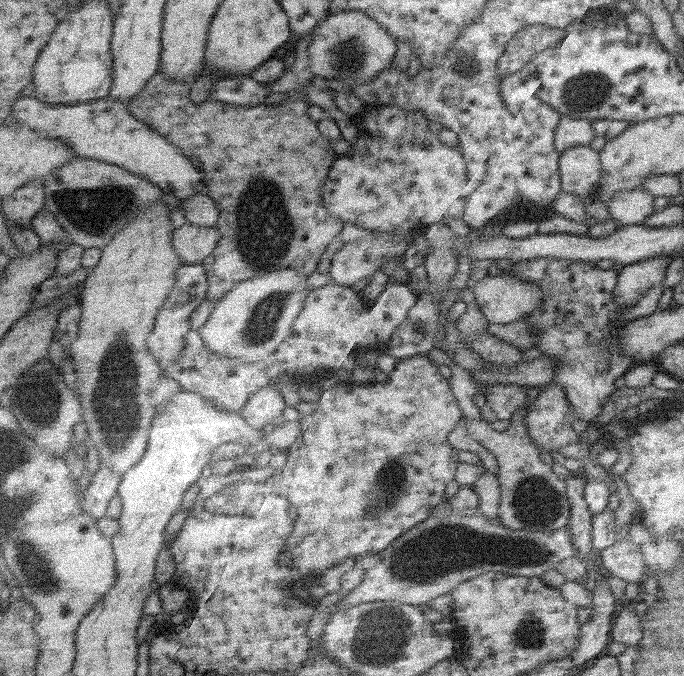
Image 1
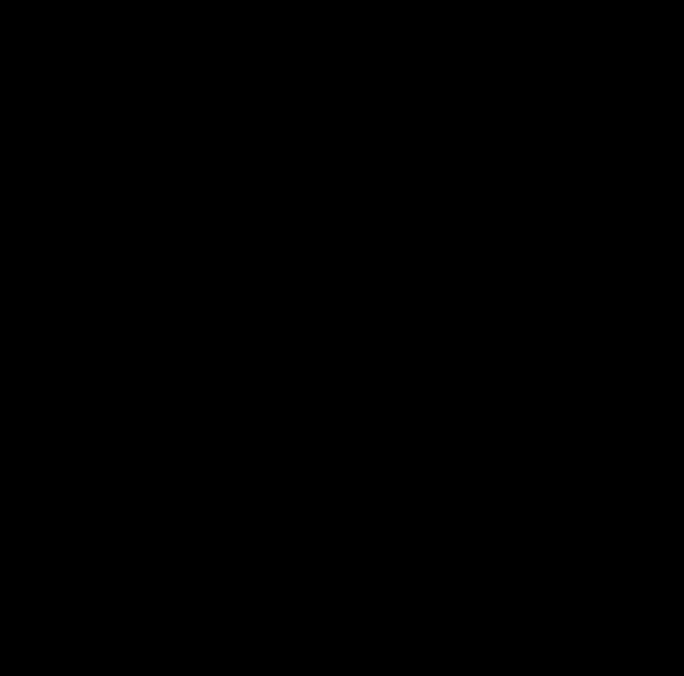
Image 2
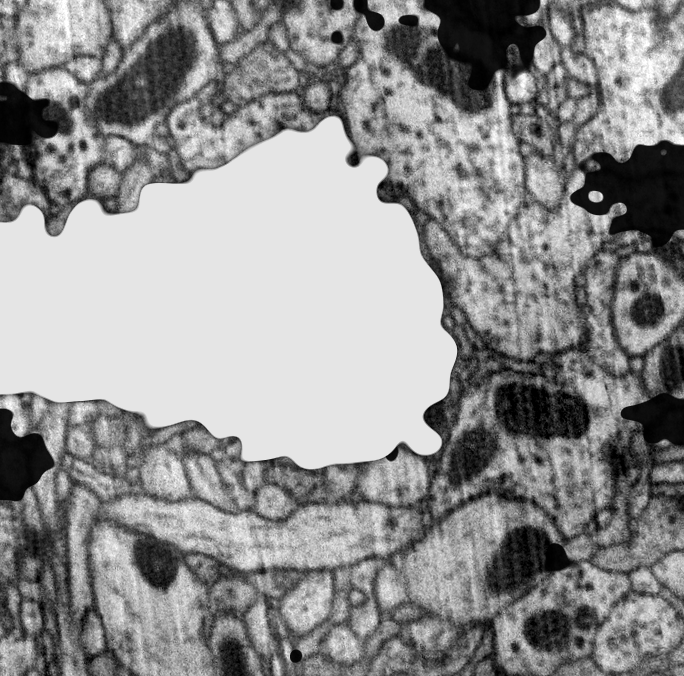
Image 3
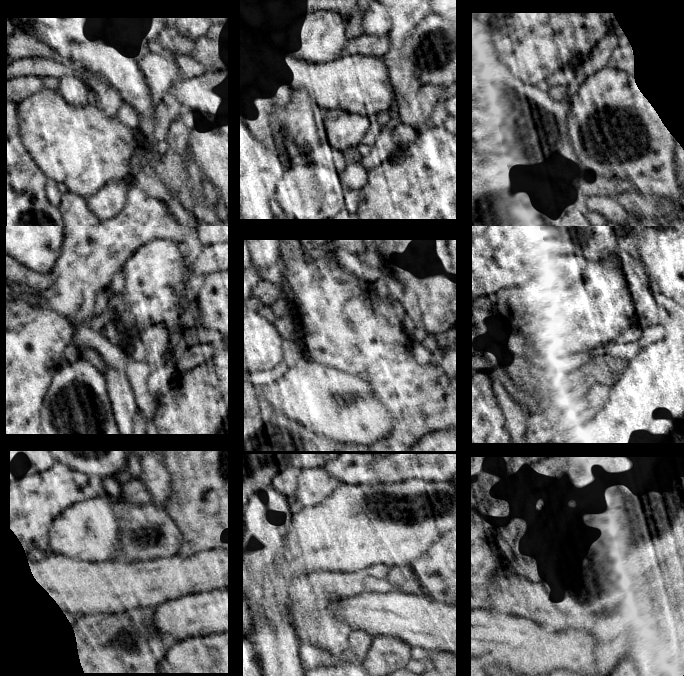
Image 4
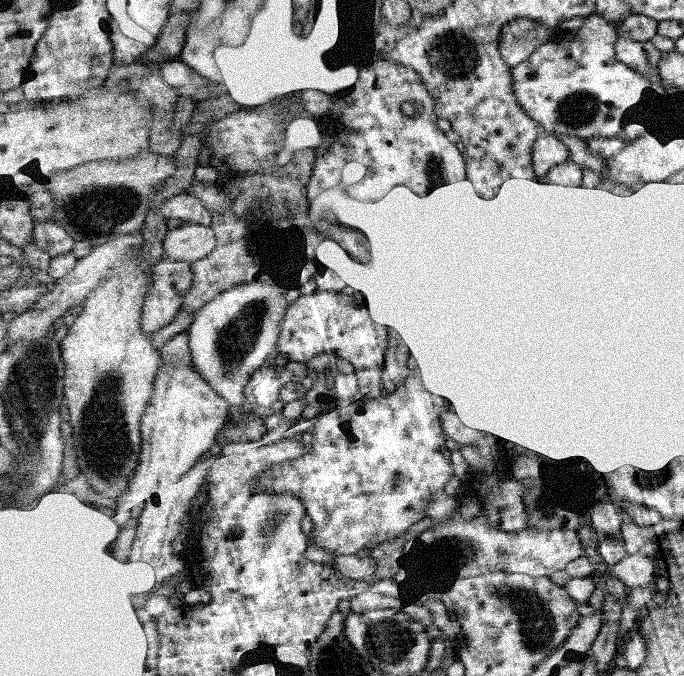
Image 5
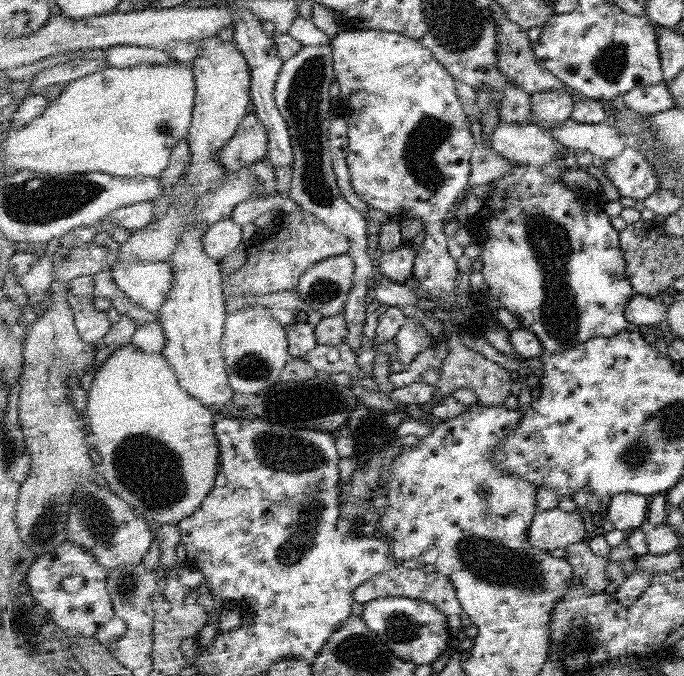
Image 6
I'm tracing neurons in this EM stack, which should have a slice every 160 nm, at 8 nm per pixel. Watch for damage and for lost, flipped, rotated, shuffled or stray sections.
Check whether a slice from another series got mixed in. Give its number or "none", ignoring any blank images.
none

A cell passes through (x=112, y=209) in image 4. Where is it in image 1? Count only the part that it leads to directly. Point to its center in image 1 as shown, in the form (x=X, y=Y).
(x=581, y=166)

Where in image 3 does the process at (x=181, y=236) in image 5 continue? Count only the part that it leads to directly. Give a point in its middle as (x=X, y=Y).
(x=271, y=499)

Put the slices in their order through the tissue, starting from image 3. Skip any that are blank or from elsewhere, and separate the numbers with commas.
3, 6, 5, 1, 4

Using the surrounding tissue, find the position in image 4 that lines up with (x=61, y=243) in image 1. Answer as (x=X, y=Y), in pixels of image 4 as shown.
(x=382, y=602)

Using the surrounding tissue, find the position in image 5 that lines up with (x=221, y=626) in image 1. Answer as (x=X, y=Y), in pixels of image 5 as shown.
(x=228, y=631)

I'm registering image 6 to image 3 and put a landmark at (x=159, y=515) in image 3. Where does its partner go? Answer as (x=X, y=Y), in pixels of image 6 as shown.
(x=220, y=129)

